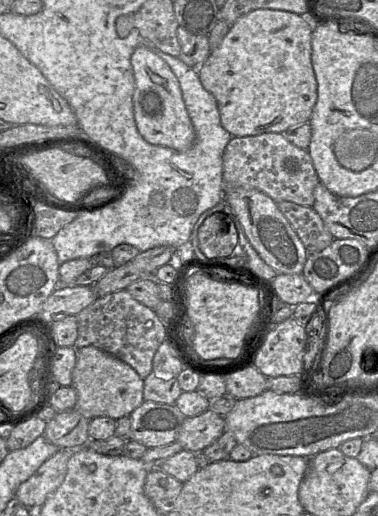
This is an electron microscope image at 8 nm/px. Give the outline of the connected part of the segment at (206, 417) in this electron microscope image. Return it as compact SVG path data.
M208 409L197 416L184 418L177 435L177 442L185 450L203 451L215 443L224 432L224 417Z

